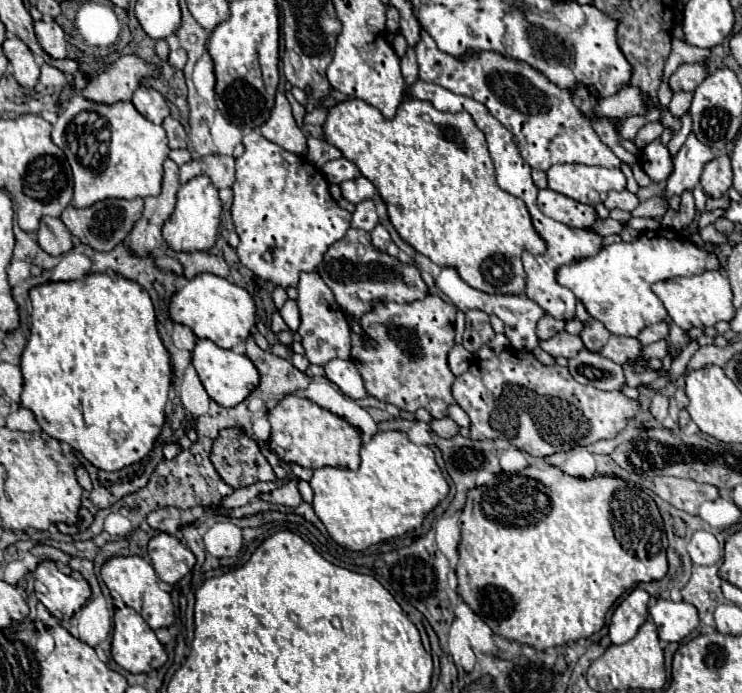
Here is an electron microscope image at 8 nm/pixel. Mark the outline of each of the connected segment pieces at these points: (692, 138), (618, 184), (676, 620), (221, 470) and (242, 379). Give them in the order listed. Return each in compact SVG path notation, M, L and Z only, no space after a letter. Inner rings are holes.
M694 133L688 135L684 145L680 147L678 155L674 157L674 169L668 177L668 187L666 187L666 197L680 195L686 189L694 189L698 185L700 173L704 163L712 159L710 147L700 143Z
M558 163L548 169L548 187L586 205L602 203L612 189L624 189L626 179L618 167L590 167Z
M658 599L650 607L650 615L658 627L658 635L662 641L682 641L698 627L698 611L692 603Z
M240 427L222 429L218 433L218 437L214 439L214 447L212 447L210 459L212 459L218 475L222 477L222 481L232 485L234 489L248 487L248 485L258 483L258 481L276 481L276 475L274 475L270 463L266 461L266 457L260 453L258 443L252 437L248 437L244 433L244 429L240 429Z
M210 339L196 341L196 347L192 351L192 365L194 365L208 397L226 409L242 403L258 387L258 381L260 381L258 369L254 367L254 363L250 363L250 359L246 355L240 355L240 353L234 353L228 349L220 349Z

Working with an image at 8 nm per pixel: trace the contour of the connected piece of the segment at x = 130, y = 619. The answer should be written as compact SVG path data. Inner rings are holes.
M116 603L114 613L114 635L112 635L112 659L130 673L150 673L152 669L160 669L166 663L166 651L162 643L156 639L154 631L148 627L148 623L130 607L124 603Z

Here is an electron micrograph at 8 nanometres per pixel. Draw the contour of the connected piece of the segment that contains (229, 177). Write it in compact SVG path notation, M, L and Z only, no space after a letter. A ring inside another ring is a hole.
M208 155L194 159L180 167L180 183L184 185L196 175L208 175L216 189L232 187L234 183L234 157L228 155Z

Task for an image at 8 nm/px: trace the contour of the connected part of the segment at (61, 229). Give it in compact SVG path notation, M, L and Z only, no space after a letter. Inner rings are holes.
M46 217L40 223L40 231L38 231L38 245L48 253L48 255L64 255L68 253L74 243L72 243L72 233L68 231L68 227L56 219L56 217Z

